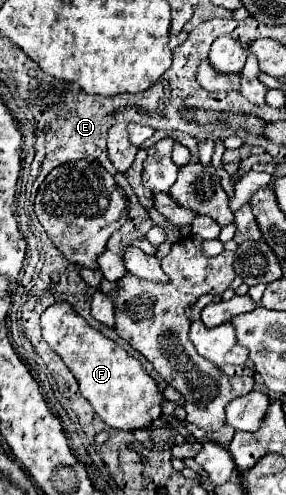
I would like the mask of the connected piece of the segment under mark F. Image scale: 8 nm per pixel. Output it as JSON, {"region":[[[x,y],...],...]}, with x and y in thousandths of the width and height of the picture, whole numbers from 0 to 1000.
{"region":[[[203,608],[175,616],[147,632],[140,653],[161,693],[217,721],[217,729],[273,766],[280,794],[385,863],[434,871],[503,867],[559,842],[559,814],[573,802],[503,737],[441,713],[441,705],[427,705],[406,689],[315,661],[301,644],[287,644],[287,636],[245,620],[245,612]]]}

